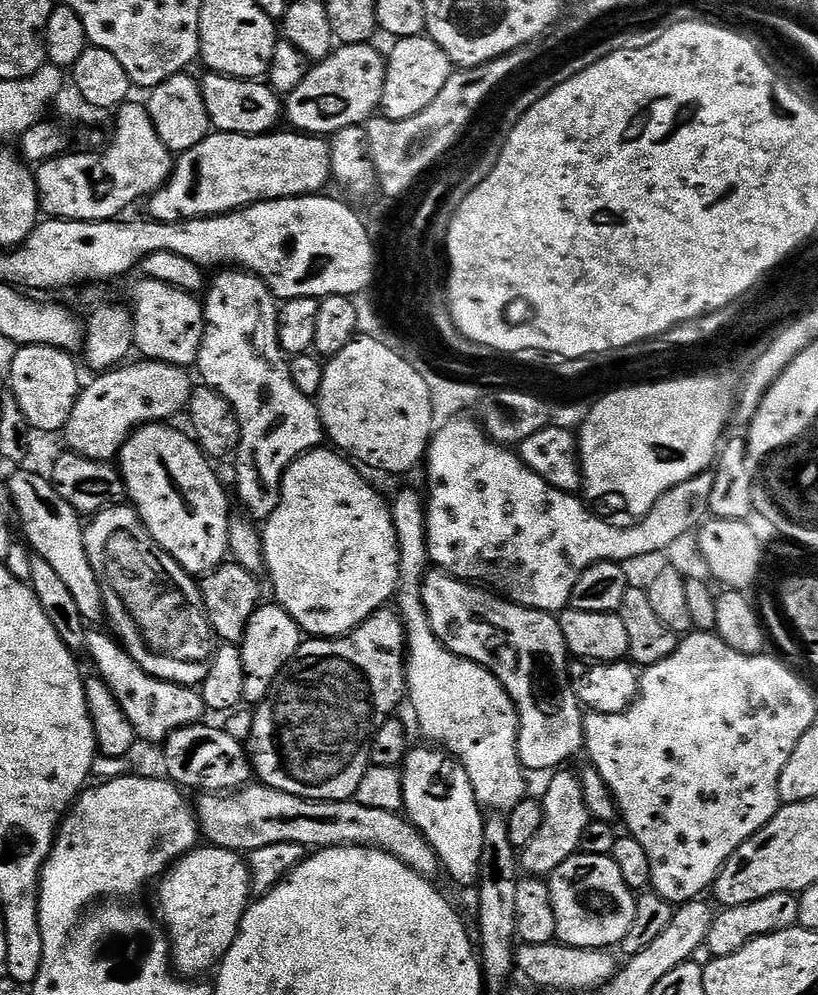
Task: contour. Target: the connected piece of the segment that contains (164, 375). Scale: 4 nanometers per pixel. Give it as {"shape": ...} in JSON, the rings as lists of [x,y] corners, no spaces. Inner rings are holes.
{"shape":[[[143,358],[137,359],[137,364],[132,364],[133,362],[125,363],[123,366],[110,371],[99,373],[95,378],[92,378],[92,381],[85,383],[80,389],[80,396],[74,402],[74,410],[70,410],[70,422],[66,422],[62,433],[62,439],[65,440],[67,447],[73,452],[82,454],[86,458],[94,458],[95,460],[107,460],[109,462],[115,461],[120,454],[120,448],[128,440],[129,436],[132,435],[136,429],[143,426],[143,424],[159,424],[161,422],[171,421],[173,418],[171,416],[176,416],[185,411],[188,407],[188,400],[192,396],[192,389],[194,387],[194,381],[188,377],[189,373],[183,368],[174,366],[173,364],[164,364],[161,360],[146,360]]]}

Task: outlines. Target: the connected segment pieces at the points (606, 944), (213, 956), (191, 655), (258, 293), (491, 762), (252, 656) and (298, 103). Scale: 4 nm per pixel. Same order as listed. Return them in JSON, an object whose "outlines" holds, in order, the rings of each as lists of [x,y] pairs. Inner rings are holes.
{"outlines":[[[[572,856],[548,880],[556,915],[556,940],[575,948],[612,950],[623,945],[634,923],[637,893],[626,886],[622,873],[611,856]]],[[[197,846],[191,852],[185,852],[164,873],[158,887],[160,887],[161,912],[159,915],[162,917],[170,941],[173,969],[184,978],[200,978],[203,977],[200,976],[203,972],[211,973],[230,950],[240,929],[244,912],[253,899],[252,875],[248,872],[247,859],[241,853],[231,852],[225,848]]],[[[127,503],[97,512],[89,520],[92,521],[84,524],[84,549],[90,558],[90,566],[94,566],[98,586],[102,586],[104,614],[107,623],[112,623],[111,631],[116,639],[128,651],[130,658],[146,670],[146,674],[154,674],[154,678],[175,684],[203,684],[208,673],[208,661],[214,651],[214,633],[200,596],[199,583],[181,564],[174,562],[174,558],[170,558],[154,538],[150,538],[142,518]]],[[[220,270],[216,277],[211,277],[210,283],[207,285],[206,291],[202,296],[204,305],[204,333],[202,334],[202,346],[200,353],[195,362],[195,367],[200,368],[200,376],[207,387],[213,388],[216,392],[222,394],[222,398],[226,398],[226,402],[230,402],[230,406],[234,406],[234,414],[238,414],[238,426],[240,427],[240,442],[234,453],[234,461],[236,460],[236,490],[241,504],[248,510],[247,515],[255,521],[263,522],[268,519],[270,514],[278,506],[280,501],[280,486],[285,471],[298,457],[304,455],[305,452],[311,452],[313,449],[321,447],[325,443],[326,433],[324,423],[320,420],[318,404],[313,397],[302,394],[302,390],[298,390],[298,386],[294,386],[294,378],[292,377],[292,369],[290,367],[289,357],[280,348],[280,339],[278,338],[278,301],[272,295],[271,290],[265,286],[254,273],[247,270]]],[[[404,488],[396,496],[396,501],[391,501],[392,521],[394,530],[398,538],[398,550],[400,551],[400,582],[398,585],[398,595],[394,600],[394,607],[399,612],[404,623],[404,633],[406,634],[406,678],[408,679],[408,690],[406,693],[407,703],[412,703],[412,708],[416,711],[416,724],[420,727],[420,732],[425,736],[425,741],[439,746],[450,755],[460,761],[460,765],[470,774],[470,786],[474,786],[476,801],[480,803],[481,809],[492,814],[507,814],[512,811],[518,802],[526,798],[524,792],[528,784],[524,781],[526,769],[520,755],[518,754],[518,734],[520,733],[520,719],[516,713],[514,702],[510,694],[482,666],[454,654],[443,642],[436,637],[434,630],[430,626],[430,618],[426,614],[426,606],[422,602],[422,586],[426,569],[429,567],[428,559],[428,539],[424,533],[424,513],[426,511],[426,500],[412,488]]],[[[264,602],[254,610],[246,626],[246,634],[238,645],[242,654],[242,670],[246,674],[244,700],[249,705],[261,704],[268,697],[268,691],[272,689],[273,682],[278,678],[278,674],[284,671],[284,667],[296,657],[301,643],[302,633],[298,622],[290,618],[285,608],[281,608],[275,602],[269,602],[269,604]]],[[[345,44],[337,47],[325,60],[313,63],[302,82],[283,101],[282,116],[301,134],[331,137],[346,126],[364,124],[377,115],[386,78],[386,56],[367,44]]]]}

